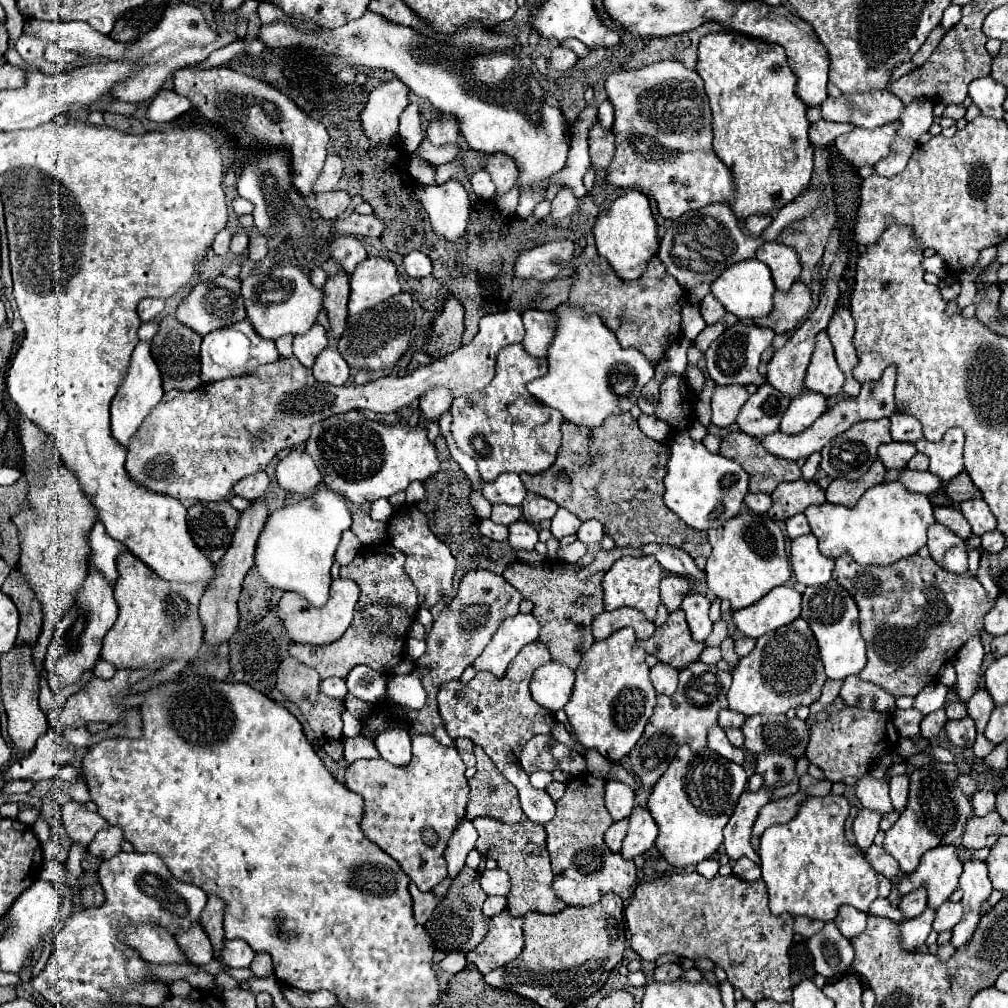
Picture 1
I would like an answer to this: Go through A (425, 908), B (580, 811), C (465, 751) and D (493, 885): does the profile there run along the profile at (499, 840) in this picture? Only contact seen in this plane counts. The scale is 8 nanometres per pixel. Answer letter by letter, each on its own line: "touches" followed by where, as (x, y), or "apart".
A: apart
B: touches (551, 869)
C: apart
D: touches (508, 879)

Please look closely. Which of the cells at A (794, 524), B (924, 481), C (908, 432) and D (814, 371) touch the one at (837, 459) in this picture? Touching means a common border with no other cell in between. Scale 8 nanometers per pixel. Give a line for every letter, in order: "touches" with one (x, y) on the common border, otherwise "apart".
A: apart
B: apart
C: touches (889, 430)
D: apart

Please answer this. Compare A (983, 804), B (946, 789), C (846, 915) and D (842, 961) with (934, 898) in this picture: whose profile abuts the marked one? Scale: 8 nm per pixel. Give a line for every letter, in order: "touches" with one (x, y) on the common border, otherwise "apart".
A: apart
B: touches (923, 856)
C: apart
D: apart

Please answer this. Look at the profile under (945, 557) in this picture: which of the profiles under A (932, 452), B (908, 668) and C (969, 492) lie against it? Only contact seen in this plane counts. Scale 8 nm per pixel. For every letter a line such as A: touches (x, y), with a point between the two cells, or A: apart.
A: apart
B: touches (945, 569)
C: apart

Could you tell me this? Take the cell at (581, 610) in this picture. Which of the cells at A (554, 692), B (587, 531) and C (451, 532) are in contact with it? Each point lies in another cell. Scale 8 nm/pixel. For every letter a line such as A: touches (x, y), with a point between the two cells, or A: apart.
A: touches (563, 663)
B: touches (572, 565)
C: touches (509, 565)

